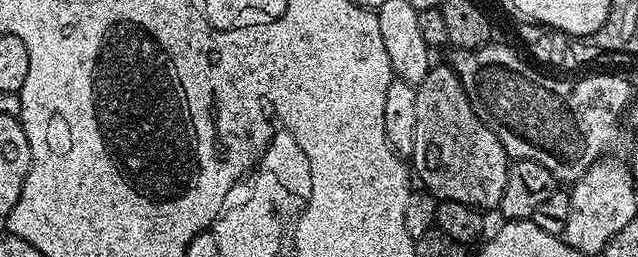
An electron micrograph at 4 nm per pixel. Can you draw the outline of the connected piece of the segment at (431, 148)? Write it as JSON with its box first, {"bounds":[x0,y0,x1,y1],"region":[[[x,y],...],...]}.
{"bounds":[410,65,510,209],"region":[[[434,65],[426,73],[426,77],[416,87],[418,97],[418,129],[414,129],[414,149],[410,156],[410,167],[415,178],[420,179],[425,188],[436,196],[437,200],[449,199],[462,201],[471,207],[481,209],[499,208],[502,201],[502,189],[506,189],[508,180],[508,164],[510,157],[500,144],[500,139],[474,113],[464,91],[462,81],[456,76],[451,66]]]}

